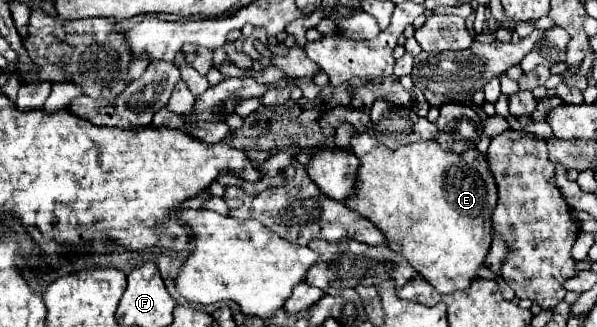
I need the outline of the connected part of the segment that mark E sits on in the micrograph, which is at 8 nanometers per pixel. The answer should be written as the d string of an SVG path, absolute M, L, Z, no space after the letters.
M367 133L353 135L349 147L359 159L359 169L355 193L345 201L345 205L379 227L387 245L405 255L405 259L413 263L413 269L439 293L447 295L459 289L465 291L477 277L477 269L483 265L491 247L491 229L487 229L487 221L497 205L497 185L485 155L475 149L467 149L463 153L443 151L437 141L413 143L391 151Z

